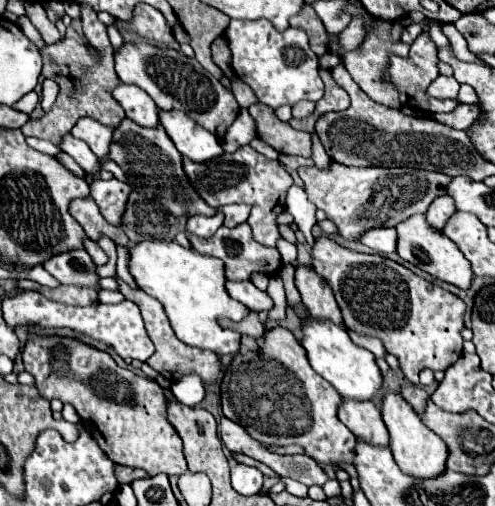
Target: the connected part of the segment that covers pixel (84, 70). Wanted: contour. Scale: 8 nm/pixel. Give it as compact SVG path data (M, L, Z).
M75 40L45 44L41 54L43 54L43 72L41 74L59 84L59 96L49 112L43 114L41 118L30 119L21 127L21 132L25 137L51 140L51 142L59 144L61 138L65 136L65 132L71 132L71 128L82 117L94 118L111 128L117 128L121 124L125 114L123 114L121 106L117 106L117 102L113 102L113 96L111 96L113 86L117 86L121 80L117 78L117 72L113 66L99 66L101 60L99 60L99 56L93 56L89 52L89 44L75 42Z

